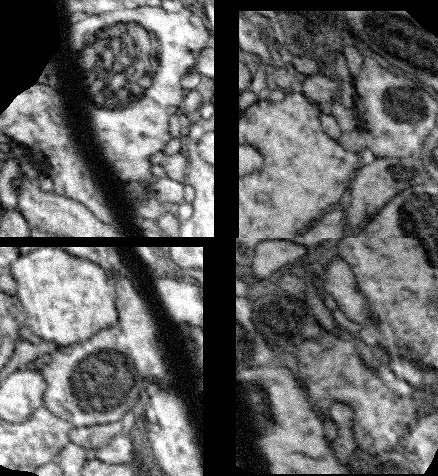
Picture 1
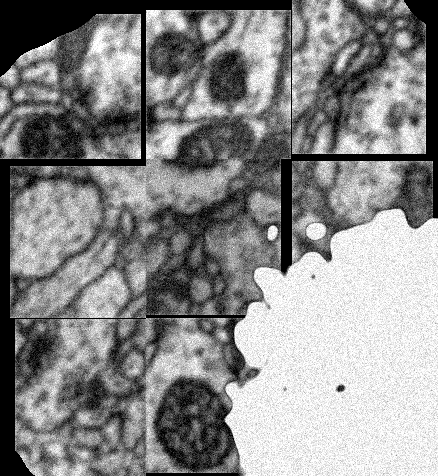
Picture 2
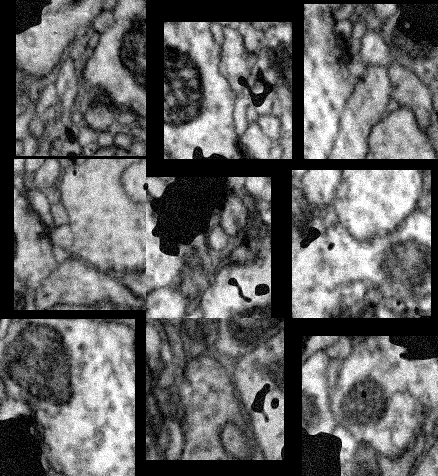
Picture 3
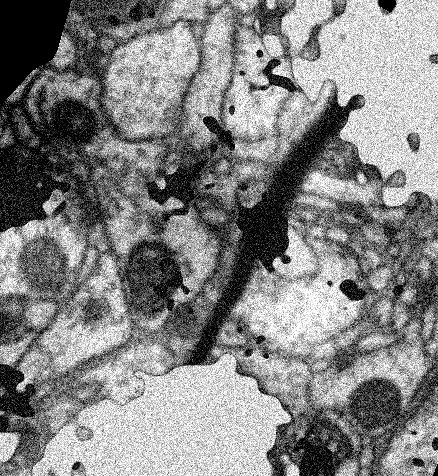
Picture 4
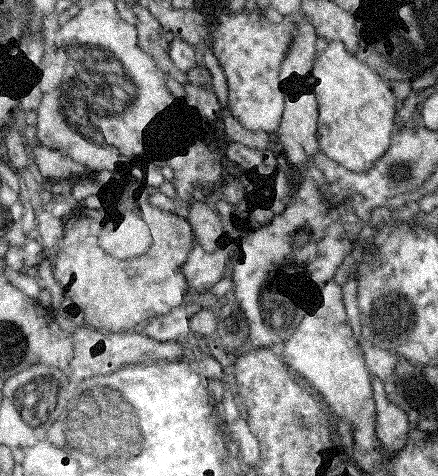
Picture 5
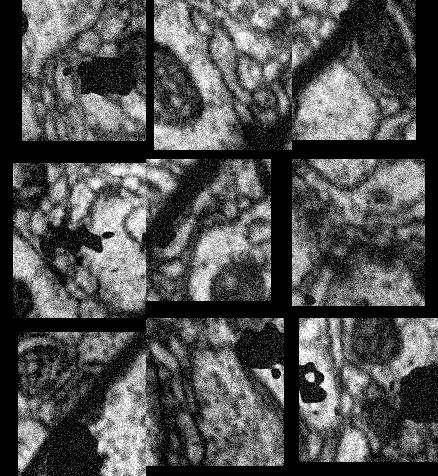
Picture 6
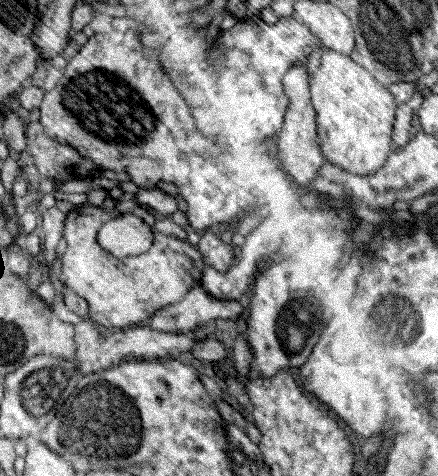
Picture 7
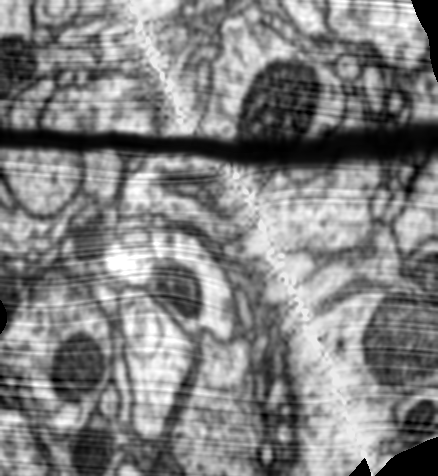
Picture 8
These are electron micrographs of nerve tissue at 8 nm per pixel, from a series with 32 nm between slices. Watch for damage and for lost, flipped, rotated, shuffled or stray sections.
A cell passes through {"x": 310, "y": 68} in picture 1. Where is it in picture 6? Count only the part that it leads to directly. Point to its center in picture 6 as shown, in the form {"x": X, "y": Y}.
{"x": 39, "y": 225}

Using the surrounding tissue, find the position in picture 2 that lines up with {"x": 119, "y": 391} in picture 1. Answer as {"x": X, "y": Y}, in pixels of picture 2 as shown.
{"x": 64, "y": 128}

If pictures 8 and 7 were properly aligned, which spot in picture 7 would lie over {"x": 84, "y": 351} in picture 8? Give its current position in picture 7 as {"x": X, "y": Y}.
{"x": 385, "y": 311}

